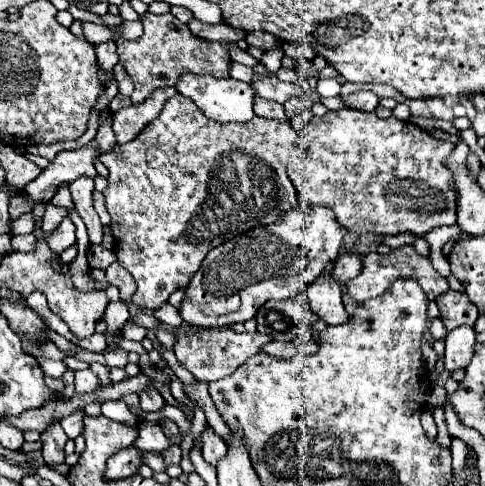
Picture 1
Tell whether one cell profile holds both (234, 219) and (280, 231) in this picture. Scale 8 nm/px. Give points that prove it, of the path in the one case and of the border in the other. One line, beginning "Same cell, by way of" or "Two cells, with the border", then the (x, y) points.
Two cells, with the border (210, 251), (232, 240), (235, 236), (244, 234), (247, 230), (275, 223), (289, 210), (300, 208), (304, 206), (304, 203)

